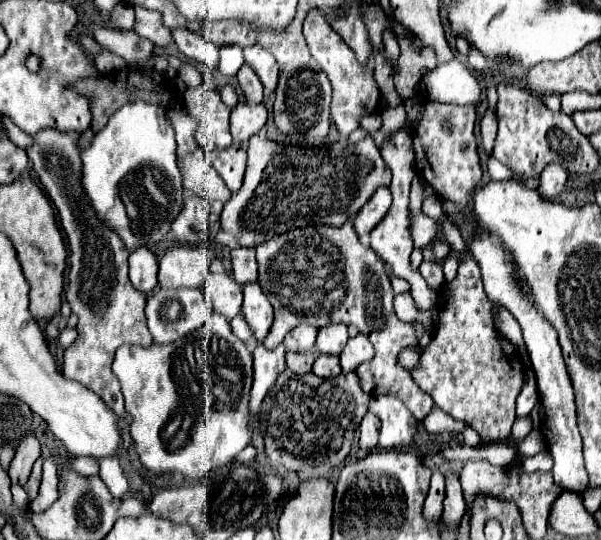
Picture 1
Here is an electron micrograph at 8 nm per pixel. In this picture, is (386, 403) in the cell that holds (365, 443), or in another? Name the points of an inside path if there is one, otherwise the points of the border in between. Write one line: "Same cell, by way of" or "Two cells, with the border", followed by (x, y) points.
Two cells, with the border (369, 410), (374, 415), (377, 415), (377, 418), (380, 418), (380, 436)

